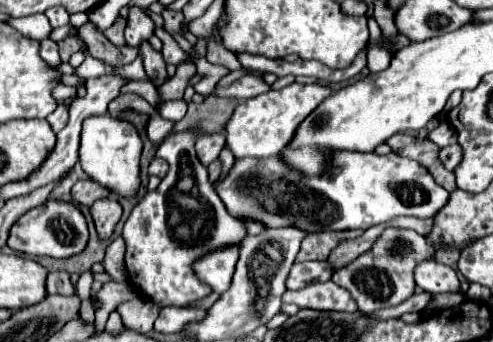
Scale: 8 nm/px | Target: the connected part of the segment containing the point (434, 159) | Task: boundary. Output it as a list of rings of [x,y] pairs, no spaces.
[[[394,134],[392,138],[388,138],[388,144],[392,146],[392,150],[400,156],[412,158],[416,162],[420,162],[422,166],[428,168],[428,172],[434,176],[434,180],[444,186],[448,192],[452,192],[456,188],[456,180],[454,180],[454,172],[446,170],[438,152],[440,148],[428,140],[428,138],[418,138],[412,134]]]

